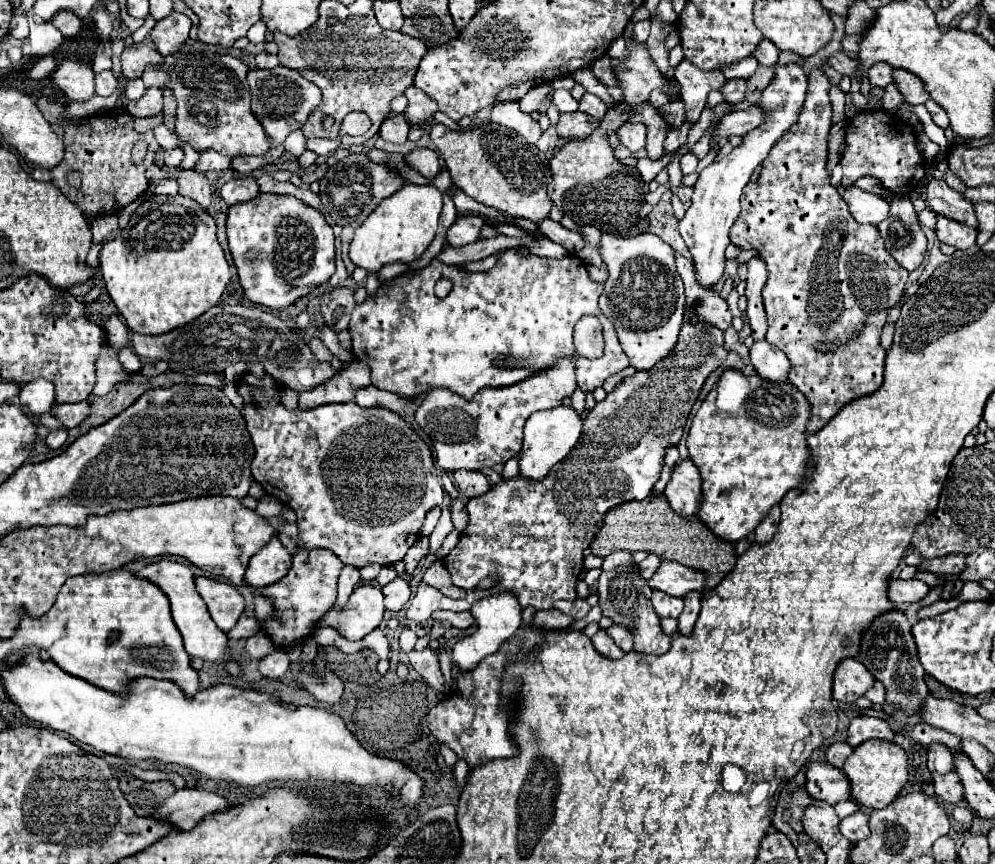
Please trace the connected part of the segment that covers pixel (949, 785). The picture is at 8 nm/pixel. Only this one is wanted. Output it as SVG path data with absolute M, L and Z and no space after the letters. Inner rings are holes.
M954 770L946 772L946 774L932 772L932 782L934 782L934 792L940 800L950 802L950 804L958 804L964 800L962 798L962 782Z

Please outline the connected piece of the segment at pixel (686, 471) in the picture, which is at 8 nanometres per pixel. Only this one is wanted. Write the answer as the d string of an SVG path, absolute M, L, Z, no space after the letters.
M682 460L674 470L672 470L672 480L668 482L664 496L668 500L668 504L672 506L672 510L684 518L694 518L700 510L702 504L702 478L698 468L690 462L690 460Z

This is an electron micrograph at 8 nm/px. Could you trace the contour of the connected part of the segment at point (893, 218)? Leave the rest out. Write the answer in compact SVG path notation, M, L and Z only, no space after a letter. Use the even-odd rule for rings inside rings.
M894 196L890 202L890 214L878 224L886 250L908 272L916 270L926 252L926 236L920 228L916 210L908 196Z

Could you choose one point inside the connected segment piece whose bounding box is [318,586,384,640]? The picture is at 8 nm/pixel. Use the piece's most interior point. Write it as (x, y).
(365, 610)

